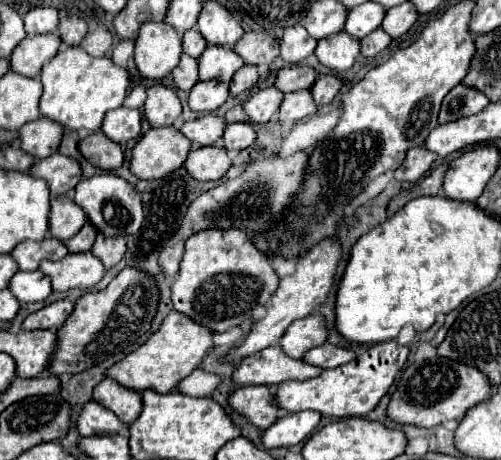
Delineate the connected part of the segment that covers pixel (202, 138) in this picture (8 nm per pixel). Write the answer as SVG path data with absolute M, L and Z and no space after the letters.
M205 114L201 118L185 122L179 130L183 130L183 136L187 136L195 146L209 146L223 136L223 128L225 128L223 118Z

